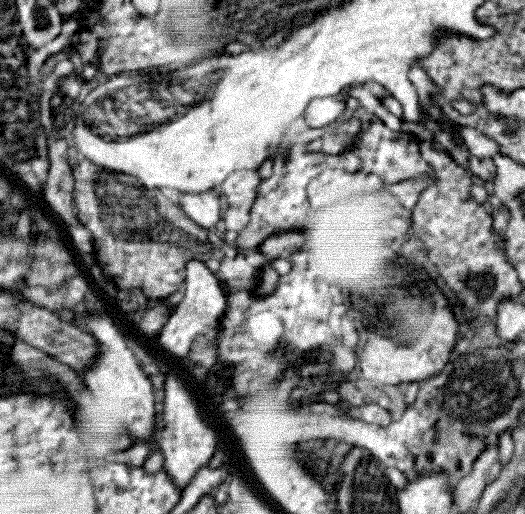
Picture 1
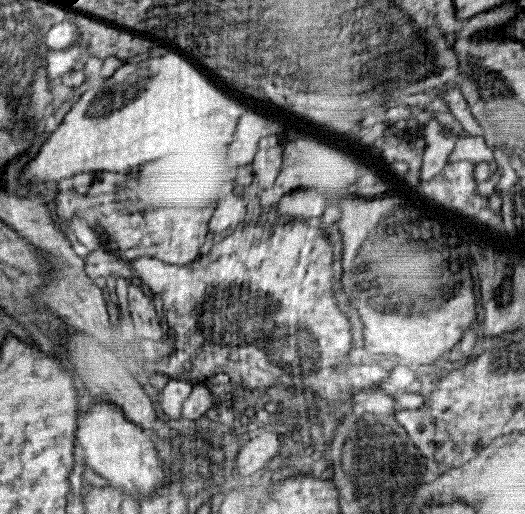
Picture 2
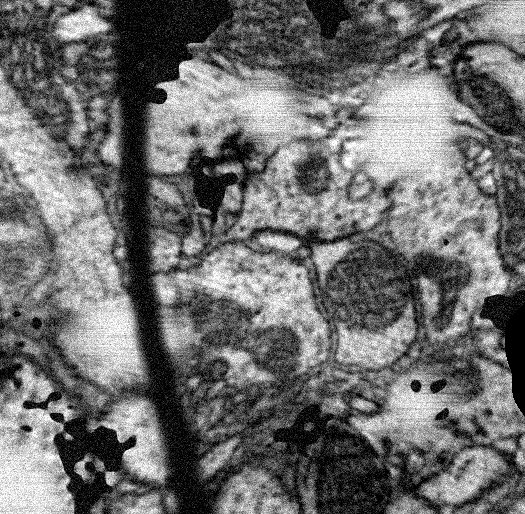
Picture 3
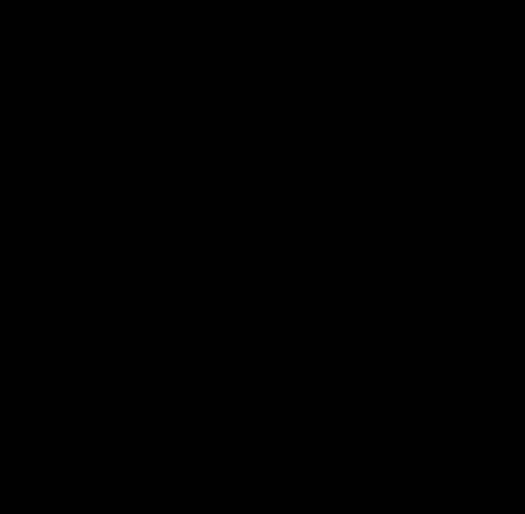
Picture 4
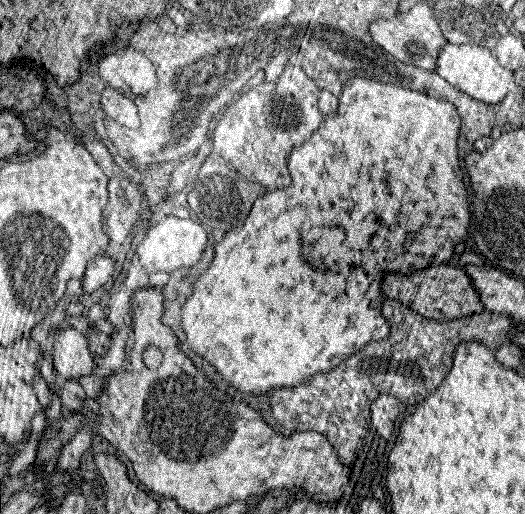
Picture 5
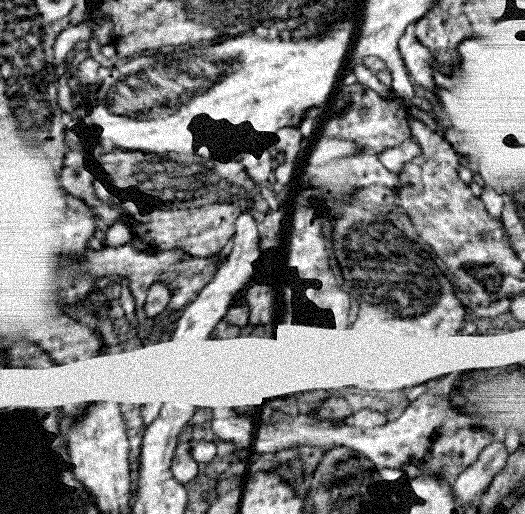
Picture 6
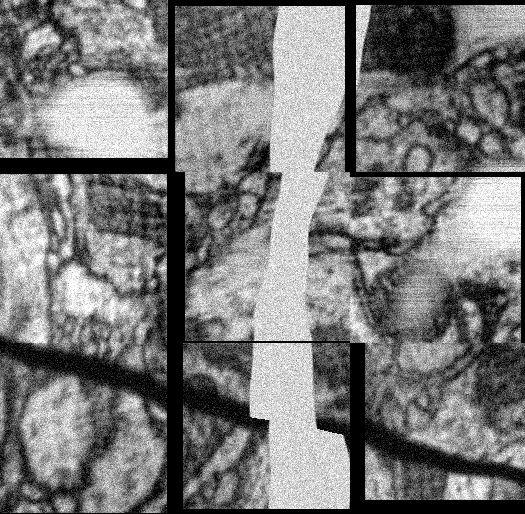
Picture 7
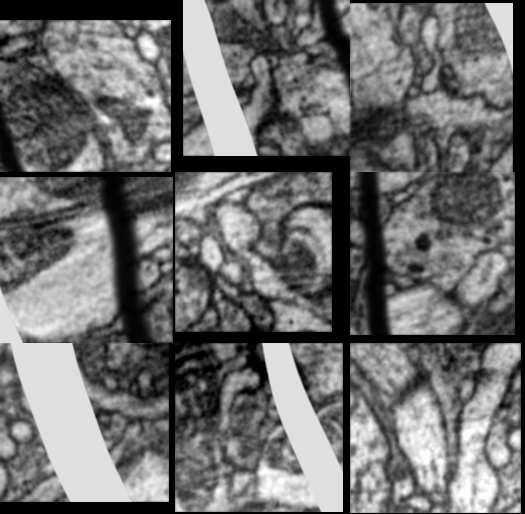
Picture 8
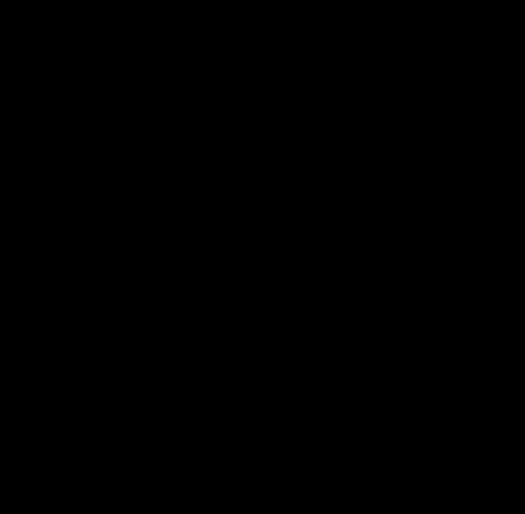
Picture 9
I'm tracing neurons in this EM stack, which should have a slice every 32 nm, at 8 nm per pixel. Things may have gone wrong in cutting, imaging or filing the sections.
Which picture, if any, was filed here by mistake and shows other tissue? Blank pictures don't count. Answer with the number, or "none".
5

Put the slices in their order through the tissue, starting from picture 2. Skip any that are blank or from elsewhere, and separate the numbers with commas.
2, 3, 7, 8, 6, 1

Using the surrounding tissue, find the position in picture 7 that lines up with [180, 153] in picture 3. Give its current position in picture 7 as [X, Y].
[214, 175]

